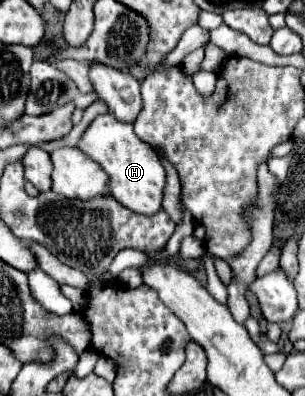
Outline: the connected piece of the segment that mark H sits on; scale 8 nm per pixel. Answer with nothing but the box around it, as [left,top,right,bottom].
[77,113,165,215]

